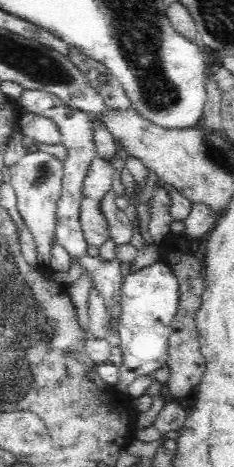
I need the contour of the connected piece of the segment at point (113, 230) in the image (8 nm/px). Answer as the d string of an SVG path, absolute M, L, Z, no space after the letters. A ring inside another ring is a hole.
M110 186L102 196L99 207L102 218L106 220L109 240L115 246L122 246L130 244L133 226L128 215L126 215L126 211L118 209L118 205L116 205L117 197L114 187Z

